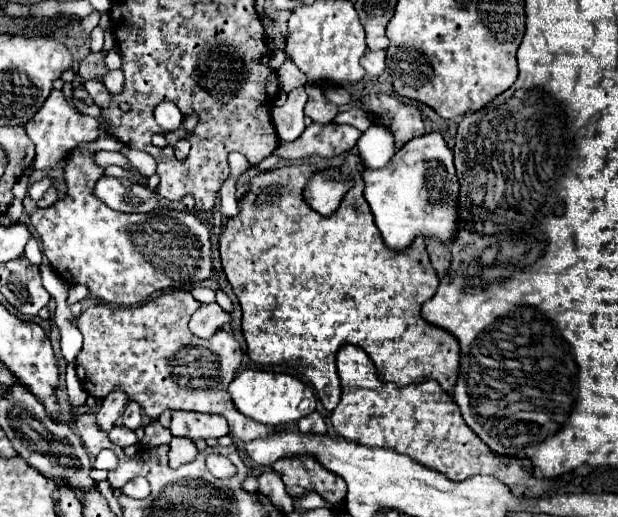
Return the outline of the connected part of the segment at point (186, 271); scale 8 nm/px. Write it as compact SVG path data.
M71 150L63 166L67 196L31 214L43 254L63 280L87 284L89 292L101 302L135 306L153 292L177 288L181 282L203 282L211 276L209 230L199 218L167 208L147 214L123 214L105 204L93 204L93 186L103 174L105 168L93 162L93 154Z

